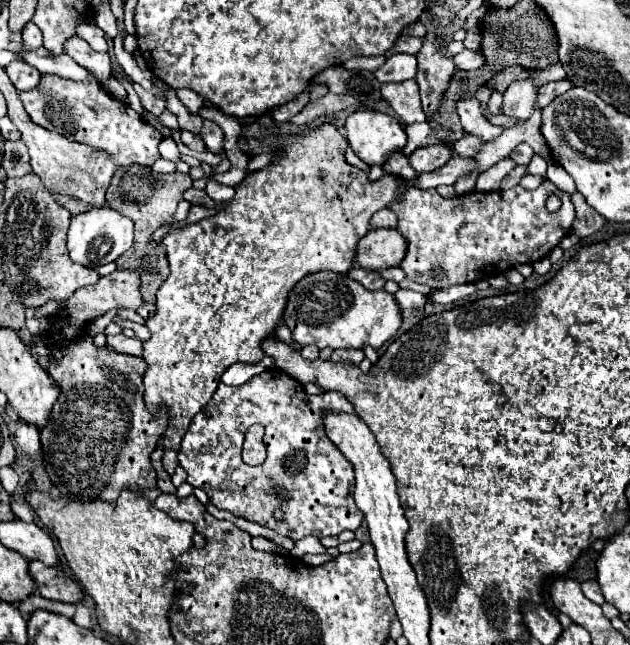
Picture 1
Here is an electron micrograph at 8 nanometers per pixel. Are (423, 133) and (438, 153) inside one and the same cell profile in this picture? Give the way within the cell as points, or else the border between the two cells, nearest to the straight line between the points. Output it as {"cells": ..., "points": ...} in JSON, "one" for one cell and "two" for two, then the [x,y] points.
{"cells":"two","points":[[409,155],[411,155],[417,148],[420,148],[421,146],[449,143]]}

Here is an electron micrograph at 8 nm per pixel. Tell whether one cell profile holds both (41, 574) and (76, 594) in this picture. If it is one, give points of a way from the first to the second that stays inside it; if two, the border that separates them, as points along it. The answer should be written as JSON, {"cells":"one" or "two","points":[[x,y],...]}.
{"cells":"one","points":[[58,581]]}

